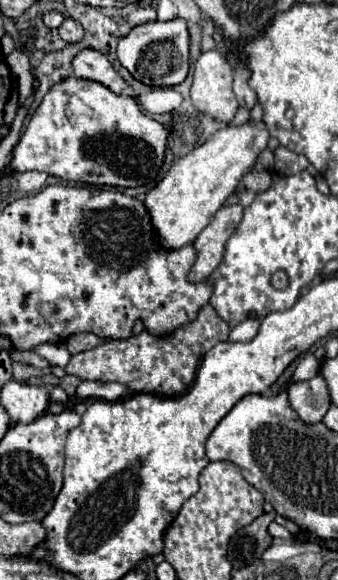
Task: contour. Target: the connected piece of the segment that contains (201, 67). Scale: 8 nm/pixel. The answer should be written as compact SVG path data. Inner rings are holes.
M220 50L204 52L194 66L194 84L190 96L194 106L226 124L232 122L236 110L240 108L232 92L234 68Z

